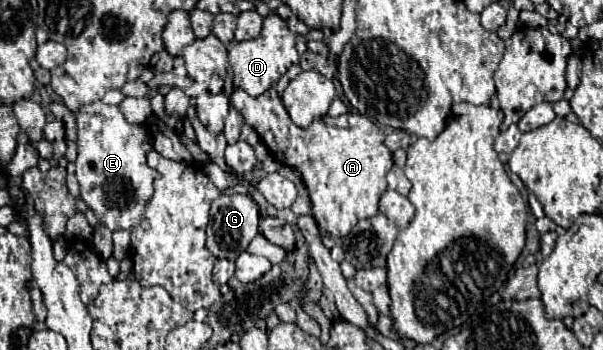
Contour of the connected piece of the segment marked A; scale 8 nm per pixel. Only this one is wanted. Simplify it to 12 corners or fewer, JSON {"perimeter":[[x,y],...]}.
{"perimeter":[[276,90],[230,104],[298,170],[318,228],[378,212],[394,166],[358,112],[298,128]]}

